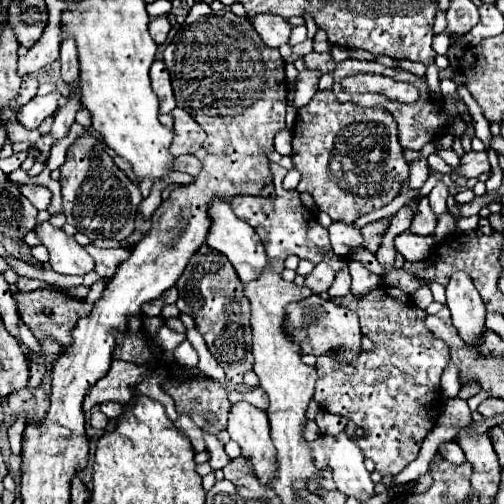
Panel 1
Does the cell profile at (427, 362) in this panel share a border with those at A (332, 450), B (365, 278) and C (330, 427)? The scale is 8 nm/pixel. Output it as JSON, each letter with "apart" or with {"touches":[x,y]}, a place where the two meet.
{"A":{"touches":[355,442]},"B":{"touches":[366,292]},"C":{"touches":[338,415]}}

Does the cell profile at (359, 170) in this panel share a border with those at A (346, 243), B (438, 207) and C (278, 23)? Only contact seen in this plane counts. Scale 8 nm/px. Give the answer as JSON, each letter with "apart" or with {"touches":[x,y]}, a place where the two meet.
{"A":{"touches":[343,221]},"B":"apart","C":"apart"}

